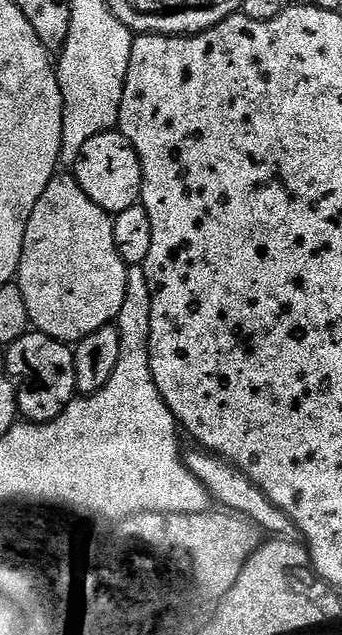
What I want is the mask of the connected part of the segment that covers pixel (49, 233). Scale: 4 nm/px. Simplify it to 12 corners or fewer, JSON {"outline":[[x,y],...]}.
{"outline":[[70,172],[36,200],[16,285],[77,344],[117,323],[114,219]]}

